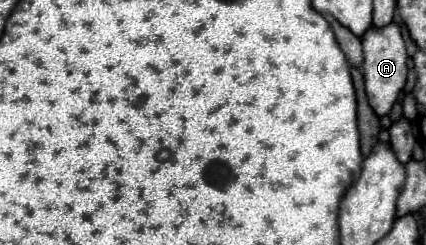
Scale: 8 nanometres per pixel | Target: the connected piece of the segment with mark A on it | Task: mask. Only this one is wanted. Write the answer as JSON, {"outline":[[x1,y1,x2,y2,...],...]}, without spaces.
{"outline":[[395,22,381,26,381,28,371,26,361,36,361,44,363,44,363,54,365,54,361,70,365,76,365,88,367,88,369,104,373,106,377,116,385,116,385,114,389,114,391,106,395,104,395,100,397,100,401,88,405,86,405,80,407,80,408,55,403,36,401,36,401,28]]}

